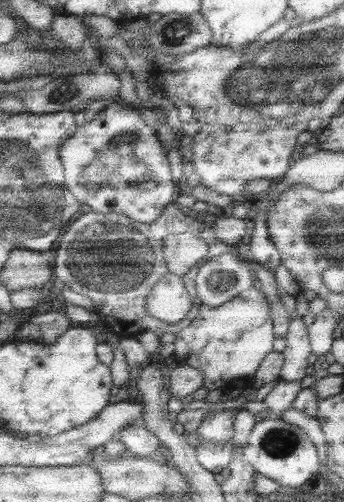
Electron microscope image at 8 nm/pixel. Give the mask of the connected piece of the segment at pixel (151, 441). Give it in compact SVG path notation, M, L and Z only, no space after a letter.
M144 417L139 419L138 424L125 428L116 438L124 441L124 444L131 450L133 456L150 458L156 461L169 460L166 446L158 438L158 435L147 427Z

